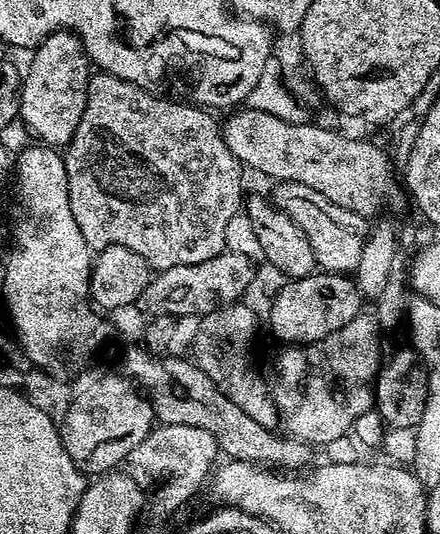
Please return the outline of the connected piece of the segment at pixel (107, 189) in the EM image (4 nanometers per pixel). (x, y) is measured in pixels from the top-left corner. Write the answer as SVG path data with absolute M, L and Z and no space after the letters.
M95 73L88 81L87 100L85 111L81 116L80 124L69 144L65 147L63 164L69 181L69 205L73 209L73 221L77 221L77 229L81 229L81 237L85 237L88 247L102 249L109 245L125 245L125 249L133 249L133 253L141 253L145 261L156 272L173 269L177 265L197 265L201 261L209 261L213 257L224 254L225 225L229 217L240 214L245 203L243 193L243 174L245 168L229 149L223 140L220 124L210 110L190 102L174 103L171 99L158 99L146 87L138 87L135 83L125 81L121 77Z

